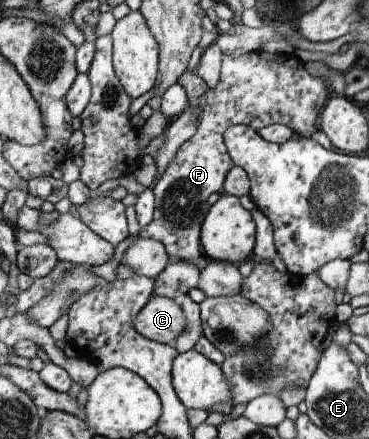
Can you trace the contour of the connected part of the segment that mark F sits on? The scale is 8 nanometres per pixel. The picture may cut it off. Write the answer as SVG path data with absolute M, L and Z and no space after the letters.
M262 50L239 58L222 56L219 83L206 91L198 114L197 131L177 150L166 172L152 185L155 209L153 221L139 237L157 240L169 256L195 263L200 270L207 266L200 244L207 198L224 186L227 174L234 168L224 144L224 133L234 125L246 125L259 131L272 125L284 125L301 137L317 132L317 118L328 100L328 84L313 76L293 54L270 54Z

